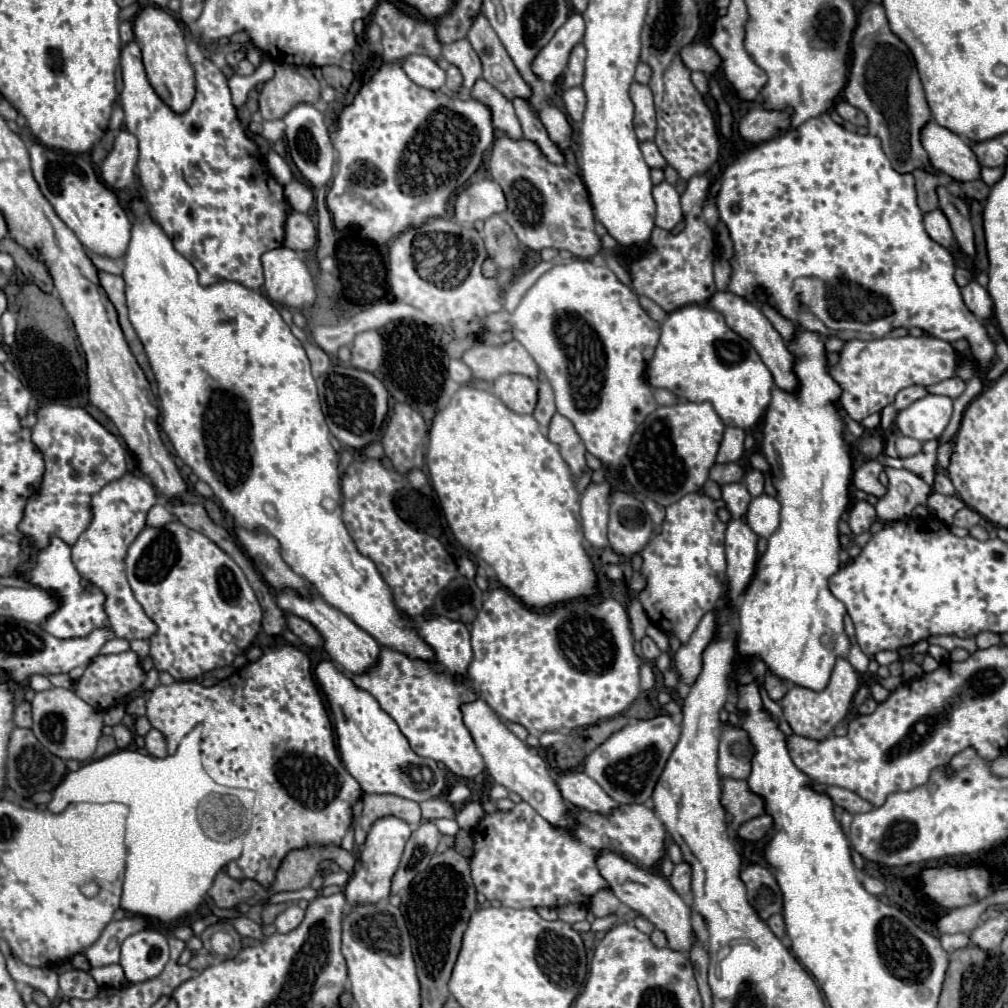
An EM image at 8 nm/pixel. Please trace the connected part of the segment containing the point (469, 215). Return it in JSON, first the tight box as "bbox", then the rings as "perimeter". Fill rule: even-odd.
{"bbox":[455,179,507,223],"perimeter":[[[483,179],[471,183],[457,195],[455,201],[455,219],[459,223],[473,223],[477,219],[487,219],[495,213],[503,213],[507,209],[507,199],[499,183],[491,179]]]}

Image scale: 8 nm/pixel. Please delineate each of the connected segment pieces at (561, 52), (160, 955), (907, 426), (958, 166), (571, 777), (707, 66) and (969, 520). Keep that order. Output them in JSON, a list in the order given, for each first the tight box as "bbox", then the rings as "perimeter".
[{"bbox":[533,11,585,83],"perimeter":[[[573,11],[561,25],[561,29],[555,33],[555,37],[535,57],[533,73],[539,75],[539,79],[543,79],[545,83],[557,83],[563,69],[567,67],[571,49],[583,39],[583,31],[585,21],[581,13]]]},{"bbox":[121,931,169,983],"perimeter":[[[139,931],[121,945],[121,967],[129,983],[157,977],[169,961],[169,945],[159,931]]]},{"bbox":[897,395,953,443],"perimeter":[[[927,395],[897,415],[897,429],[921,443],[939,439],[953,415],[953,399],[943,395]]]},{"bbox":[921,121,981,181],"perimeter":[[[929,121],[923,127],[921,141],[935,171],[947,173],[955,181],[973,181],[981,177],[981,167],[975,153],[971,151],[969,143],[957,133],[943,129],[935,121]]]},{"bbox":[557,769,617,813],"perimeter":[[[573,769],[557,775],[557,787],[571,805],[583,807],[587,811],[597,811],[597,813],[609,813],[611,809],[617,807],[617,803],[583,771]]]},{"bbox":[679,43,721,73],"perimeter":[[[691,43],[679,51],[683,65],[691,71],[703,71],[703,73],[715,73],[721,67],[721,59],[715,53],[713,47],[705,43]]]},{"bbox":[953,507,981,529],"perimeter":[[[965,507],[965,509],[961,509],[961,511],[955,515],[955,519],[953,519],[953,525],[971,529],[973,525],[977,525],[977,523],[979,523],[979,519],[981,519],[981,517],[979,517],[979,513],[975,513],[973,509]]]}]

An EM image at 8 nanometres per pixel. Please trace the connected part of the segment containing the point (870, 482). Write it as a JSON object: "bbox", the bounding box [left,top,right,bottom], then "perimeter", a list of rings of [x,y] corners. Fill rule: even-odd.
{"bbox":[853,461,885,497],"perimeter":[[[867,461],[853,473],[853,483],[857,489],[871,493],[875,497],[885,495],[885,487],[879,483],[879,473],[883,471],[883,465],[879,461]]]}

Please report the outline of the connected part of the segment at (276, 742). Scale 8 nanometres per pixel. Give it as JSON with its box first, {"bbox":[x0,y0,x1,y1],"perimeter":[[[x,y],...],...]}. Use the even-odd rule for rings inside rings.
{"bbox":[147,645,361,885],"perimeter":[[[279,645],[275,649],[271,647],[265,647],[263,649],[263,657],[257,659],[255,663],[247,663],[245,667],[241,667],[235,675],[231,675],[233,679],[223,679],[219,681],[217,685],[213,687],[203,687],[195,681],[175,681],[171,685],[159,685],[153,689],[153,693],[149,695],[149,701],[147,701],[147,717],[151,721],[151,725],[155,729],[159,729],[165,739],[167,739],[167,747],[169,747],[169,753],[175,753],[179,741],[197,725],[197,723],[203,723],[205,725],[205,731],[203,731],[203,765],[205,765],[205,771],[209,773],[209,777],[213,781],[217,781],[219,785],[227,785],[227,787],[243,787],[243,789],[253,789],[257,793],[257,799],[255,799],[255,805],[253,805],[253,825],[249,827],[247,835],[245,835],[245,843],[243,843],[243,853],[237,861],[231,861],[227,865],[227,873],[233,877],[233,879],[255,879],[259,881],[261,885],[271,885],[273,879],[275,879],[275,873],[279,869],[279,863],[283,861],[283,857],[291,851],[291,849],[299,849],[299,847],[305,847],[305,845],[325,845],[325,843],[335,843],[339,845],[343,835],[347,833],[349,825],[351,825],[351,807],[353,803],[361,797],[361,787],[359,783],[347,773],[347,769],[343,767],[339,755],[337,755],[337,749],[335,749],[335,741],[333,741],[333,729],[331,729],[331,721],[329,721],[329,715],[325,711],[325,705],[319,697],[319,691],[315,687],[315,681],[313,681],[313,675],[311,675],[311,663],[309,663],[309,657],[295,649],[293,645]]]}

